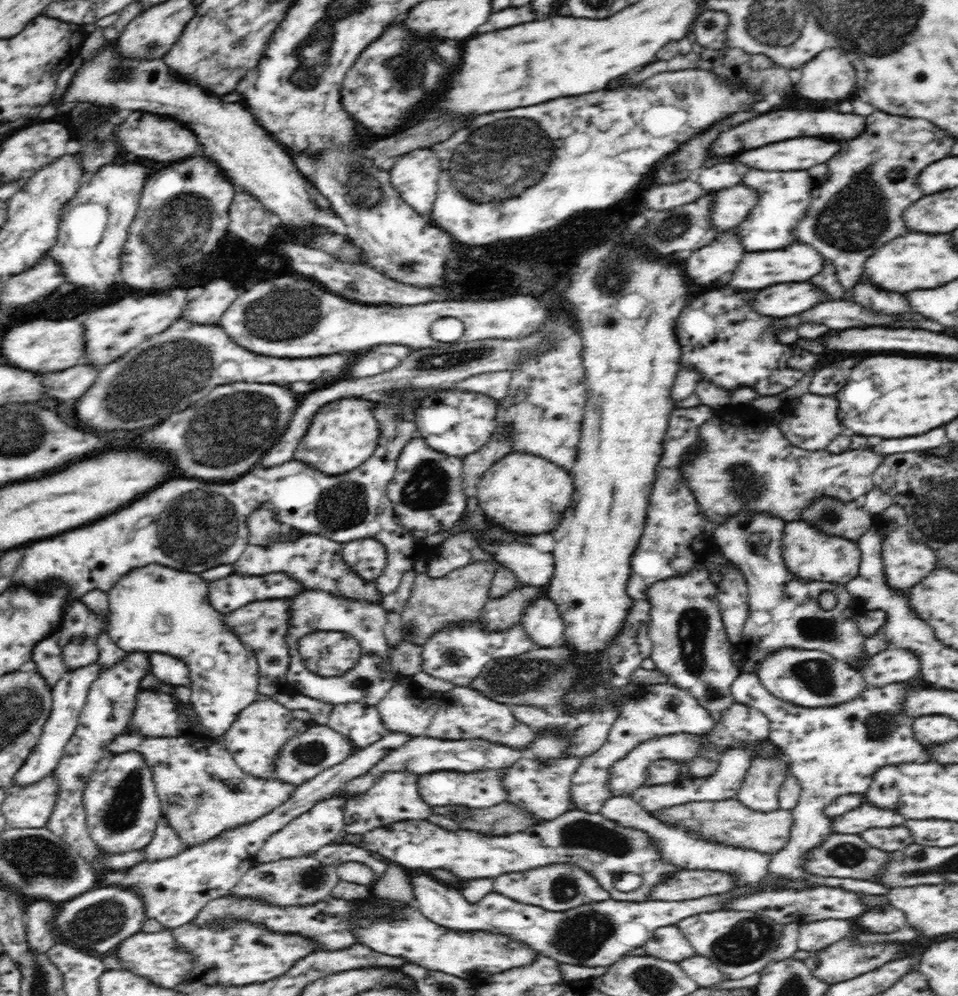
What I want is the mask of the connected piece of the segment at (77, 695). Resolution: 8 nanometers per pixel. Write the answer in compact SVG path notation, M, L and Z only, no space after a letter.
M96 660L90 666L76 668L76 670L67 670L66 674L54 684L51 690L53 704L50 716L44 723L42 734L32 749L30 756L24 761L20 770L16 772L12 784L20 788L26 788L26 786L30 786L30 784L34 784L38 780L44 780L57 767L59 760L64 754L66 743L76 730L78 717L86 705L90 685L98 678L100 672L101 666L99 661Z

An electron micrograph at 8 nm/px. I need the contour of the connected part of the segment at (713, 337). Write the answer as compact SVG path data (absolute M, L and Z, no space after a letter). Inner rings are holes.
M712 290L690 302L690 306L685 306L679 314L676 323L676 336L681 346L681 366L688 366L690 370L697 370L706 382L713 382L720 388L732 390L749 386L754 388L759 396L778 395L787 388L794 386L798 380L807 374L808 370L816 364L818 355L814 355L796 345L784 345L777 341L777 335L773 332L766 332L768 326L774 322L774 318L764 318L756 314L750 308L749 302L743 300L738 294L724 296L720 290Z

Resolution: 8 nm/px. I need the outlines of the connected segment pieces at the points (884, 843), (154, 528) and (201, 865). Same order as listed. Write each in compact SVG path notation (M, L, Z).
M904 826L872 827L859 834L872 848L896 852L914 843L910 830Z
M406 418L398 420L394 440L381 441L374 455L358 468L339 475L326 475L316 468L296 460L270 468L254 466L246 476L238 478L232 484L206 484L200 480L172 480L160 488L148 492L136 504L98 520L92 526L66 532L58 538L36 542L24 550L24 558L11 578L10 586L25 586L37 592L44 592L50 582L67 584L71 598L78 599L90 590L98 589L108 592L128 572L158 564L177 568L180 572L200 574L219 565L234 564L241 558L248 546L247 516L251 515L261 504L268 503L274 511L274 517L284 526L297 529L303 534L318 534L334 542L344 543L360 538L372 538L384 545L387 564L384 571L375 580L378 591L383 595L394 592L403 574L413 570L416 562L425 556L428 546L425 539L414 532L406 530L398 521L392 503L387 496L388 484L393 480L397 461L402 450L414 439L417 425Z
M386 732L378 742L362 749L354 749L344 762L322 770L312 780L300 784L291 797L254 822L232 828L198 846L190 846L184 852L157 861L144 861L119 871L108 870L102 875L105 886L123 886L138 894L146 908L146 919L157 920L162 927L174 931L184 927L200 914L208 902L226 897L230 890L240 882L245 872L256 864L254 856L262 848L267 838L297 816L308 812L318 801L336 796L343 786L353 778L368 772L387 752L406 744L408 736L403 732Z

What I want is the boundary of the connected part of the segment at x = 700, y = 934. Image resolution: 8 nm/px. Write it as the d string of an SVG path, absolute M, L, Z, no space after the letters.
M718 910L706 912L678 922L680 932L692 944L696 955L708 958L724 977L740 980L760 973L771 961L774 950L780 944L784 925L760 916L759 913Z

